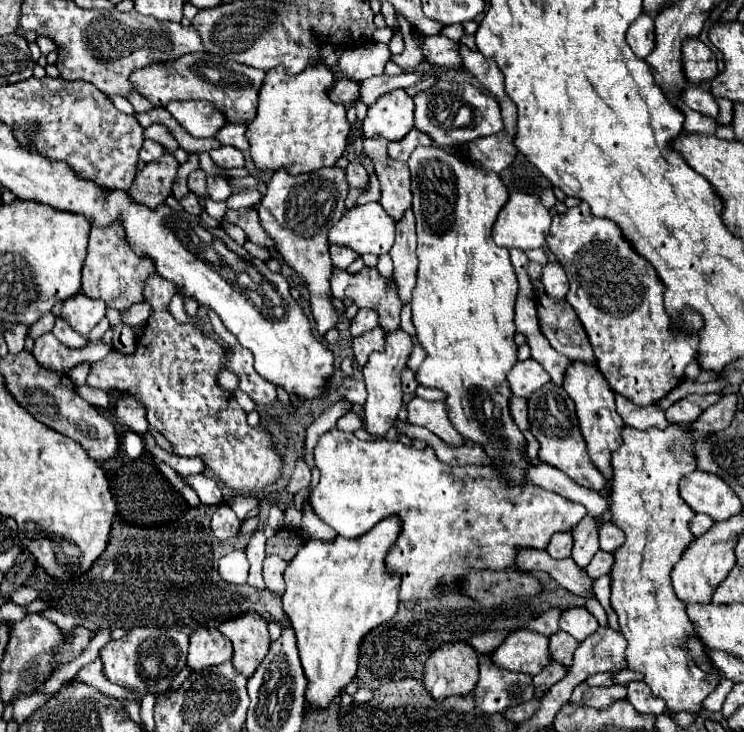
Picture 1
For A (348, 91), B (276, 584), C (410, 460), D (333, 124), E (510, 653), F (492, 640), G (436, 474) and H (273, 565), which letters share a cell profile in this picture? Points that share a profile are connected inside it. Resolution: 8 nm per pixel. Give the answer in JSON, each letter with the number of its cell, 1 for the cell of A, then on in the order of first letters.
{"A":1,"B":2,"C":3,"D":4,"E":5,"F":6,"G":3,"H":2}

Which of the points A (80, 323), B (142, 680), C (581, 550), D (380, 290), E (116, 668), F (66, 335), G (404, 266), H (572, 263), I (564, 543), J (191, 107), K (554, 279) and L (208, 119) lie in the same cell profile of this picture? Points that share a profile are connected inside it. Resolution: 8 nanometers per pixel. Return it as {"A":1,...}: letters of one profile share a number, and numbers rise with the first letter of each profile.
{"A":1,"B":2,"C":3,"D":4,"E":2,"F":5,"G":6,"H":7,"I":8,"J":9,"K":10,"L":9}

